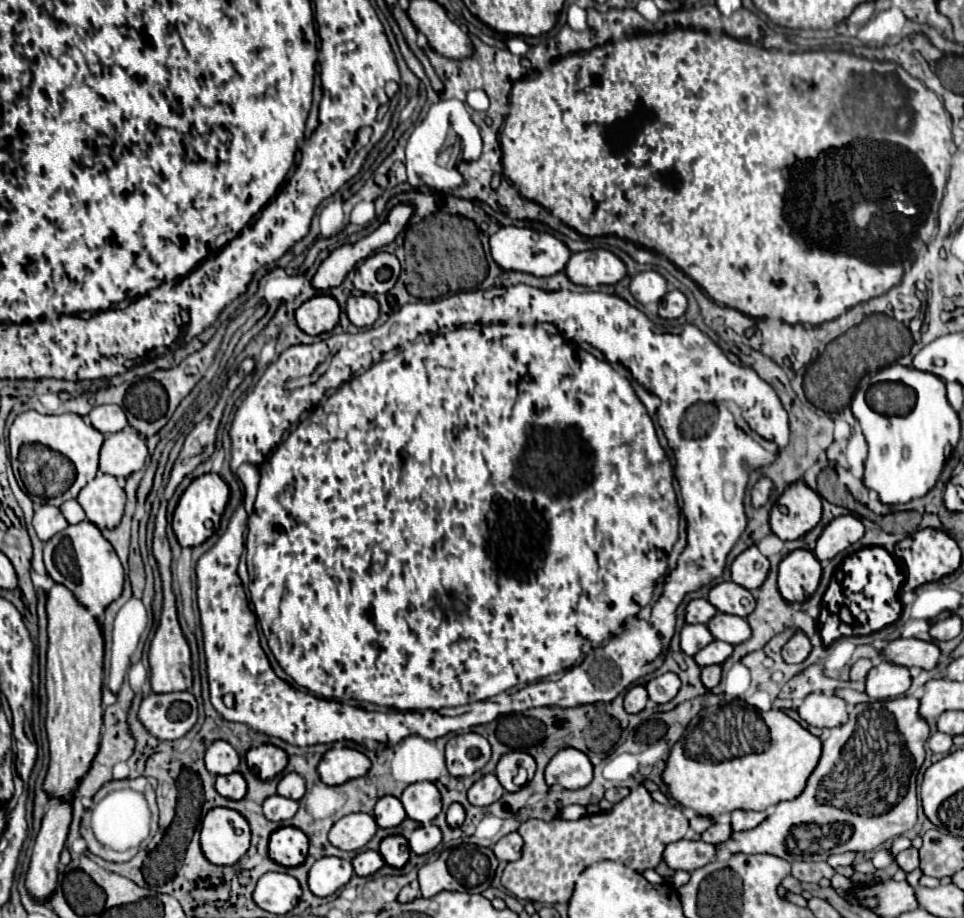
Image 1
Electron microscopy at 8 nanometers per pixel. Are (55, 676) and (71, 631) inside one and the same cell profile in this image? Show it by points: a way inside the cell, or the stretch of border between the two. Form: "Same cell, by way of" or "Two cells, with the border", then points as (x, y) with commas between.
Same cell, by way of (54, 653)

